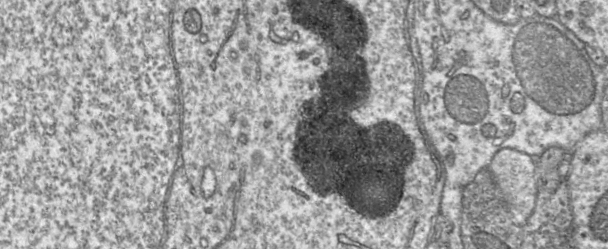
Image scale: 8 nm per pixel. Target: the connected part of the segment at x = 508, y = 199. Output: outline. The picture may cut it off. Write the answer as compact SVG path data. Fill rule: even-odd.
M504 148L494 155L486 169L511 217L518 225L523 225L536 205L536 159L516 149Z

